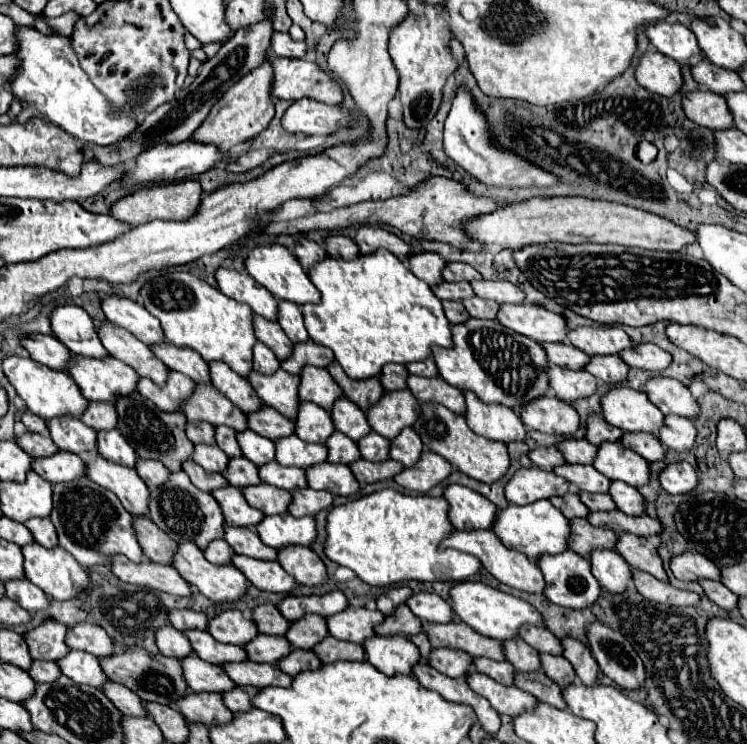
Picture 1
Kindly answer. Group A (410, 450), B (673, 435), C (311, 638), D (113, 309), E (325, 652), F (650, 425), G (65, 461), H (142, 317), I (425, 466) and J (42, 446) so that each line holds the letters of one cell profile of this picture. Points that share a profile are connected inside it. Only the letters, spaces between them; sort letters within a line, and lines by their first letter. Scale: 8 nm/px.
A
B
C
D H
E
F
G
I
J

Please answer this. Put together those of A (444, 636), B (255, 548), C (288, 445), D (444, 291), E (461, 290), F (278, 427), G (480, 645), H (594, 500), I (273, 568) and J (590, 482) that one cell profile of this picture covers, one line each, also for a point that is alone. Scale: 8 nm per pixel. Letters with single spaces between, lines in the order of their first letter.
A G
B
C
D E
F
H
I
J

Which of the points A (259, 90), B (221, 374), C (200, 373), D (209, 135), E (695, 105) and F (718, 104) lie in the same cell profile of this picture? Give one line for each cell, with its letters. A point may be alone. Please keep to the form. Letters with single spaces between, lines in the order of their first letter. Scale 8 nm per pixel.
A D
B
C
E F

